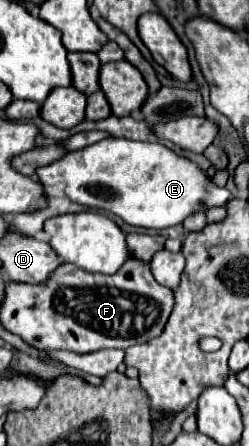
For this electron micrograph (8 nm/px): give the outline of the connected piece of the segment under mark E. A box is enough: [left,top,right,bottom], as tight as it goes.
[37,137,231,229]

